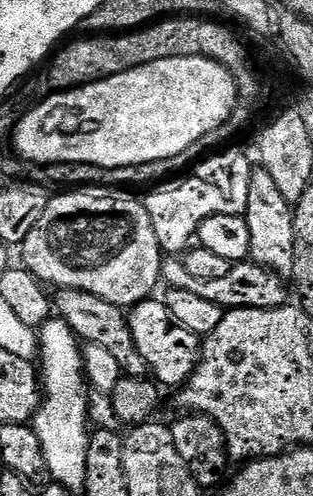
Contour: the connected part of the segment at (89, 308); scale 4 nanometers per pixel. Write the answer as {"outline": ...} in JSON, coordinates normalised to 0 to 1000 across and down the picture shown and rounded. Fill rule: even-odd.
{"outline":[[[188,583],[169,595],[166,617],[179,627],[182,639],[208,645],[217,661],[230,661],[230,669],[265,692],[316,696],[348,716],[371,718],[393,756],[422,762],[470,760],[473,740],[466,728],[460,718],[447,718],[447,710],[422,685],[415,645],[406,627],[393,619],[371,613],[345,613],[345,605],[319,605],[319,597],[294,597],[294,589],[204,583]]]}

